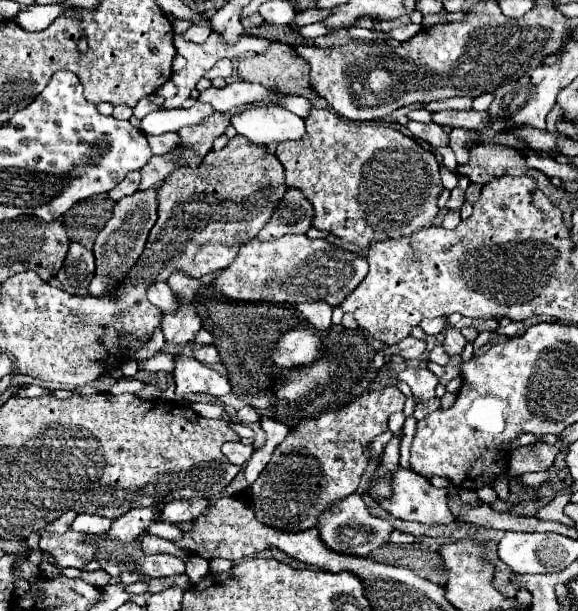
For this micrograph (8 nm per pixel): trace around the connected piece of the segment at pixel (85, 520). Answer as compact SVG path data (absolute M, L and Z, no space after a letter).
M78 514L76 520L70 524L70 530L76 532L86 532L86 534L100 534L110 528L112 520L100 518L100 516L90 516L90 514Z

